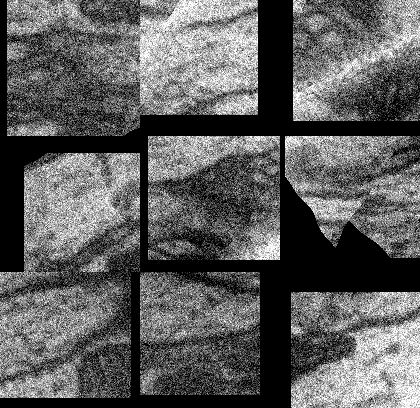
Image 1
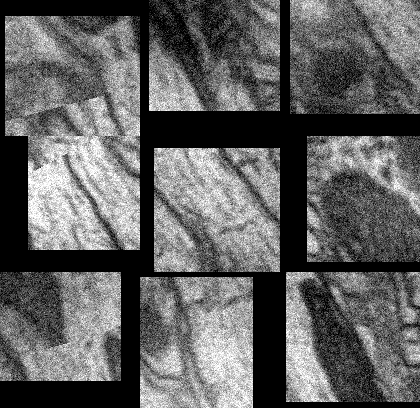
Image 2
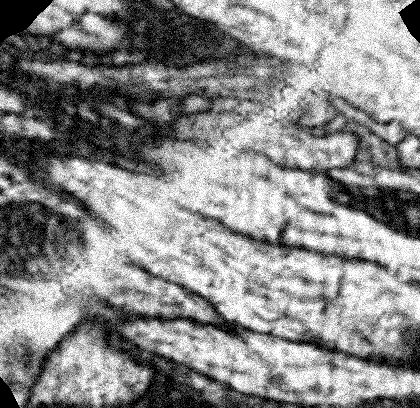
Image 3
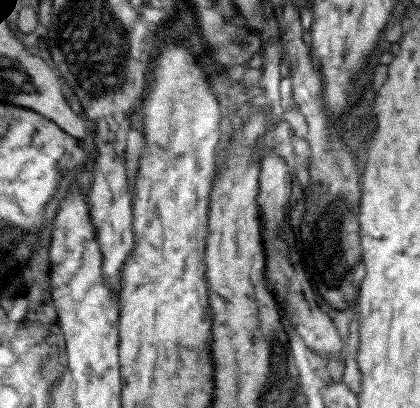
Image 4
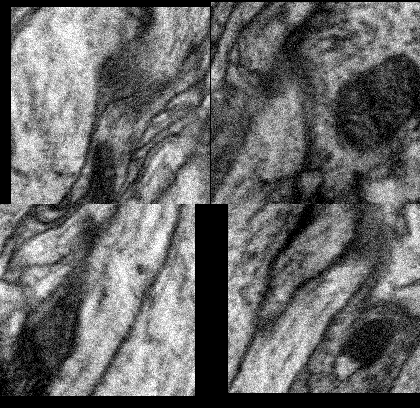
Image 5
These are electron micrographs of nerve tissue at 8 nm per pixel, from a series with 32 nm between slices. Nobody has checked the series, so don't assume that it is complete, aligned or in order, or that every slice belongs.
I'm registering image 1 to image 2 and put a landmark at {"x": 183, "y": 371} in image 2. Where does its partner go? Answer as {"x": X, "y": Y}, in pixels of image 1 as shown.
{"x": 78, "y": 270}

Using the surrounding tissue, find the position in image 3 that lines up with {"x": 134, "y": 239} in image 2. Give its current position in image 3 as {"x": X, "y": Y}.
{"x": 266, "y": 218}

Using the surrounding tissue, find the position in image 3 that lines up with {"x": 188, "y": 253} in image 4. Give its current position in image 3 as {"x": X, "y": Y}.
{"x": 232, "y": 253}

